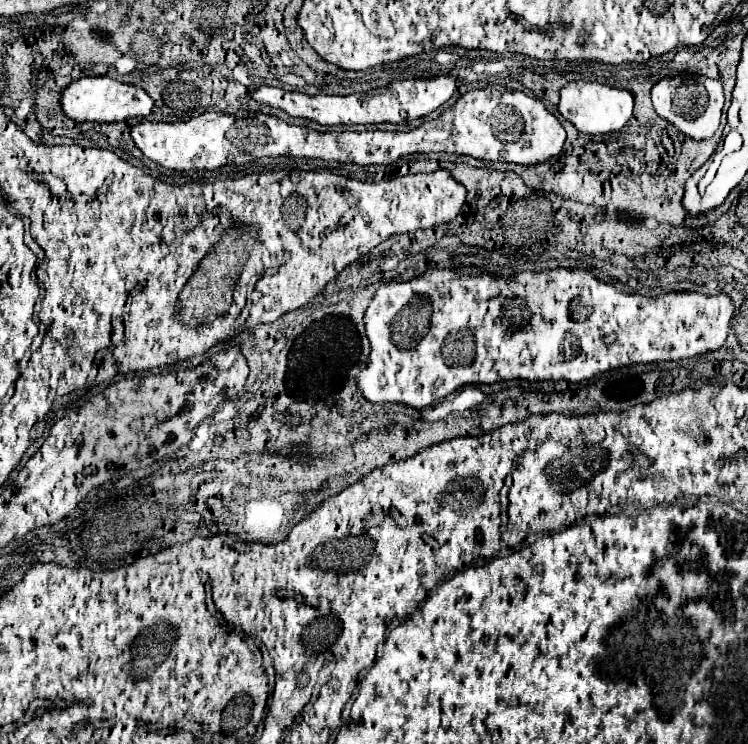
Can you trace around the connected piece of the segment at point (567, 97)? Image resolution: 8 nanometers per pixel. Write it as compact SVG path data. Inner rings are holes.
M570 82L560 90L558 110L584 134L608 134L620 130L632 118L632 94L598 82Z

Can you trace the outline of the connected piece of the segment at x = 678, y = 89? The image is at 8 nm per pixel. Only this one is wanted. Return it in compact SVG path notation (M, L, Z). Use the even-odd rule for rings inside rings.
M680 74L674 78L662 78L652 88L652 102L656 114L674 124L682 134L694 140L708 140L720 126L720 114L724 106L722 82L698 74Z

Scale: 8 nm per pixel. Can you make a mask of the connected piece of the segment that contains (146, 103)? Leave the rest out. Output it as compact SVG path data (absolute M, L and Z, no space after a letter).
M108 76L80 78L66 86L60 94L62 112L76 122L120 122L128 118L146 118L152 114L154 100L138 86L118 82Z

